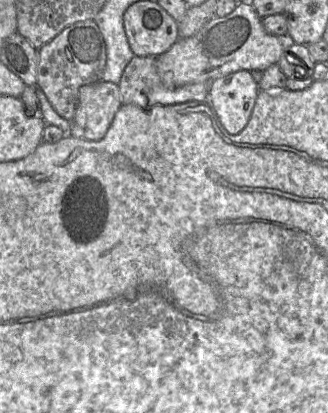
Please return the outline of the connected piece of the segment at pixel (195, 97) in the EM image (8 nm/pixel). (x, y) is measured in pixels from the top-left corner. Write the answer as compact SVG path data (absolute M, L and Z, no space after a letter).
M134 56L126 66L120 83L118 84L122 105L131 104L143 109L150 109L157 105L176 105L190 101L204 101L208 99L210 83L188 84L179 88L165 87L156 69L156 57Z

